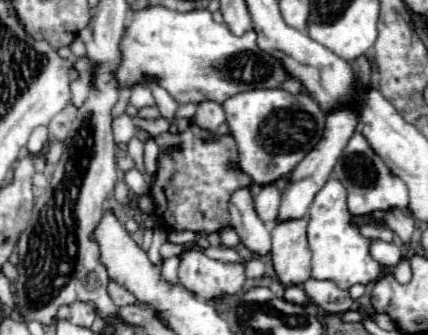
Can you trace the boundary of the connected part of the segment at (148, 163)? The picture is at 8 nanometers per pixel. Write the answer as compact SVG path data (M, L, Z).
M146 141L146 145L144 145L144 173L154 175L158 153L160 153L160 147L154 141Z

